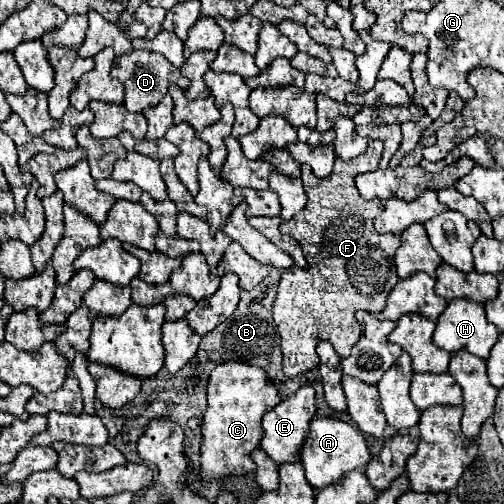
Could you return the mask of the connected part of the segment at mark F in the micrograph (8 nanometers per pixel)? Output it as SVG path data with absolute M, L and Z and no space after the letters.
M372 140L362 156L348 162L336 158L334 172L328 178L314 176L308 164L302 166L308 204L288 222L282 222L280 232L298 240L308 260L308 268L284 272L274 302L274 316L284 356L282 364L290 378L318 366L316 346L322 340L328 340L336 354L344 358L344 344L350 344L352 350L360 338L360 324L354 314L358 310L382 312L388 292L392 292L398 282L394 252L400 248L400 238L394 234L378 234L374 230L372 222L382 212L382 202L362 200L354 184L358 174L378 168L380 156L382 144L380 140Z

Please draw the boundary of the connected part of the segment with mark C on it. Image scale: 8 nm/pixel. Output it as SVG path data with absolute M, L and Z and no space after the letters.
M224 362L218 364L208 380L208 408L202 418L200 476L204 480L224 476L252 476L256 464L250 452L262 440L262 416L280 402L280 394L258 366Z

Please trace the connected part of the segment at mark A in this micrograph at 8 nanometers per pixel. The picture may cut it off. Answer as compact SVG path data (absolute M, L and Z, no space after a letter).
M314 416L308 436L300 448L300 464L304 466L306 480L312 484L314 490L322 490L324 486L332 484L340 476L352 470L364 470L370 460L370 450L366 446L364 436L350 426L348 422L336 420L336 418L324 418L324 416Z

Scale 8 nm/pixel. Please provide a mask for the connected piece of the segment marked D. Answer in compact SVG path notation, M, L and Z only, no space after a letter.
M134 50L132 54L122 56L118 64L112 68L112 78L120 80L124 86L124 106L128 108L128 112L142 112L150 106L160 104L172 82L178 84L182 90L188 90L188 78L184 78L172 64L168 64L164 56L142 50Z

